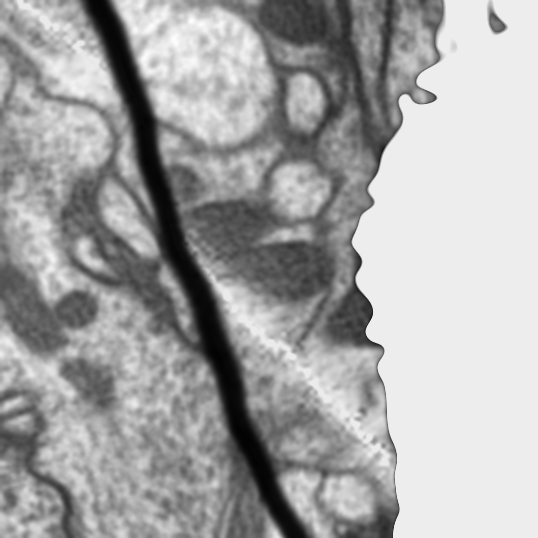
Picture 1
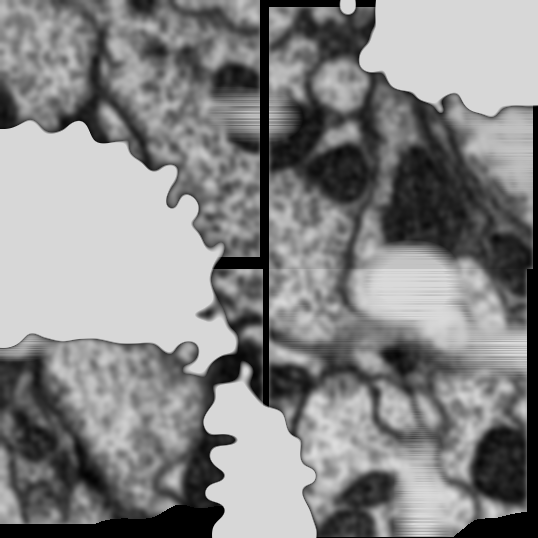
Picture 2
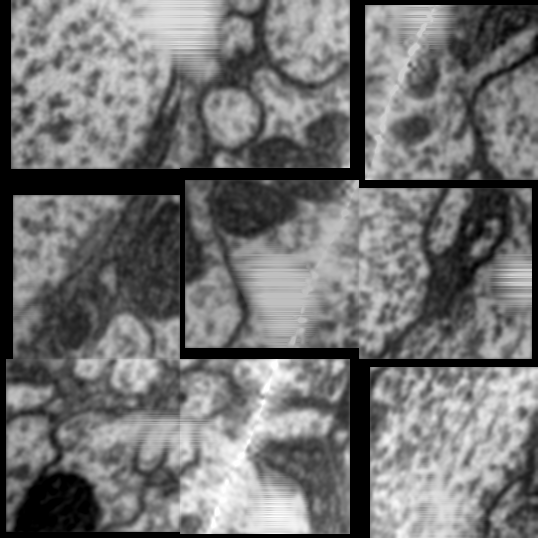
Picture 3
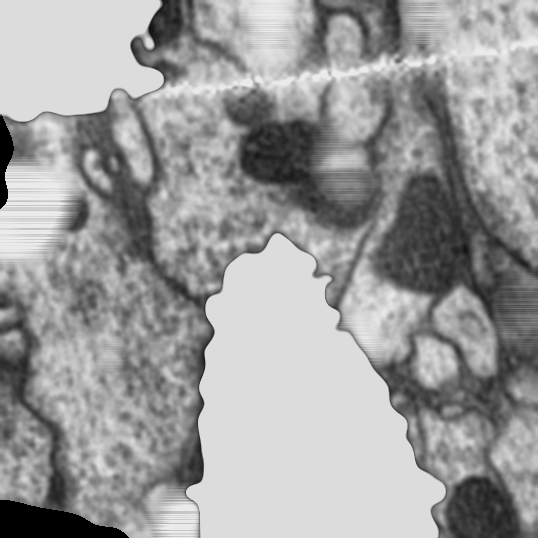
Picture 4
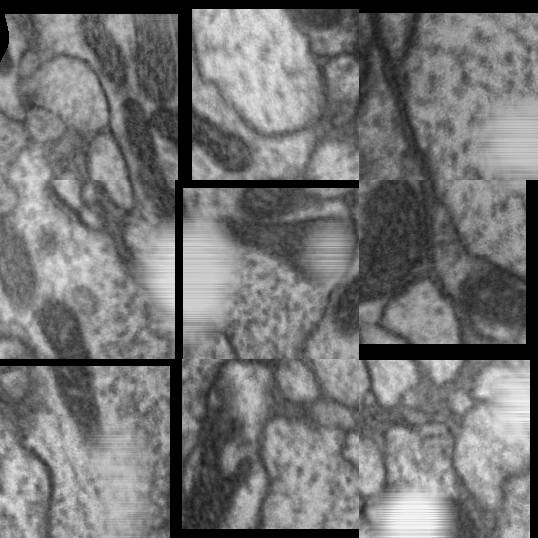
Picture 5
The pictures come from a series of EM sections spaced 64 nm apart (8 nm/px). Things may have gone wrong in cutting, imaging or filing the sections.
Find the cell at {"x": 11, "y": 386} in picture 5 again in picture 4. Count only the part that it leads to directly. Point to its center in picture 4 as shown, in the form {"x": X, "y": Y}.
{"x": 12, "y": 344}

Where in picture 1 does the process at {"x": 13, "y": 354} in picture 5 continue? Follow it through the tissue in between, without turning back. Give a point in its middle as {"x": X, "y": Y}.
{"x": 16, "y": 403}

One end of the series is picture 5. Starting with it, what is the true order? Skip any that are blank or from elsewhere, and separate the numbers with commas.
5, 1, 4, 3, 2

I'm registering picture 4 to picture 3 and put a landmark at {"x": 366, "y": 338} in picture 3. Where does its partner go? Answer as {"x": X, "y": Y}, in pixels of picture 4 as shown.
{"x": 206, "y": 282}

